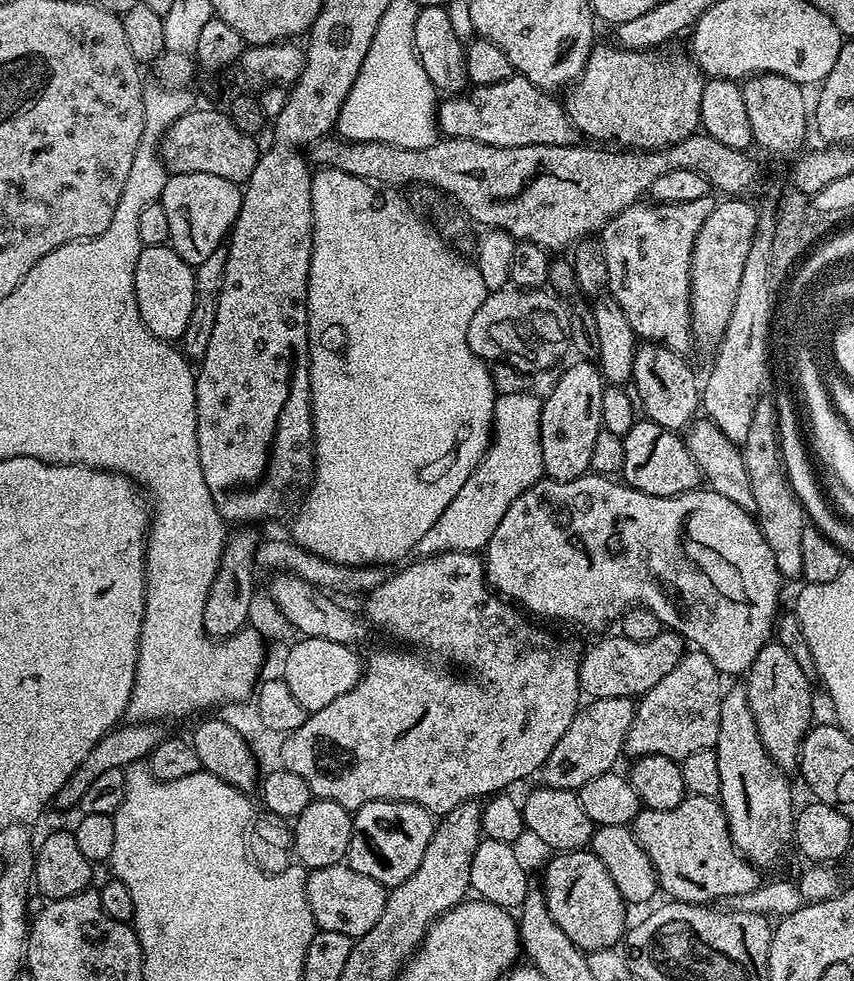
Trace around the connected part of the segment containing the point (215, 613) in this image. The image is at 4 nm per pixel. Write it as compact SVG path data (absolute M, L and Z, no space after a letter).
M236 526L227 533L220 565L214 574L214 582L208 587L208 597L202 610L204 632L208 636L233 636L249 623L248 615L252 612L252 568L256 549L262 543L260 530L256 526Z

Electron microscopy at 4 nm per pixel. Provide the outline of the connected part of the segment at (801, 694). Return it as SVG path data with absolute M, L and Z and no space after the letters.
M777 642L764 644L762 650L758 650L758 658L754 658L747 670L748 701L756 729L762 738L766 754L770 754L770 758L781 770L795 769L800 763L800 747L804 735L814 723L812 685L813 681L802 674L793 655Z

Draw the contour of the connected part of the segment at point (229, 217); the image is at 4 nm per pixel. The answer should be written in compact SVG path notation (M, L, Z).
M201 172L169 175L158 202L170 222L170 247L190 265L206 262L231 233L240 213L241 199L241 189L226 178Z

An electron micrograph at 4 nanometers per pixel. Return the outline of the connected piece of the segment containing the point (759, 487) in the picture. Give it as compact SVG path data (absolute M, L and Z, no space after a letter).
M767 403L756 407L754 422L750 422L750 434L742 446L746 474L750 474L750 486L754 490L755 517L762 534L774 554L781 577L802 577L802 530L806 526L806 515L799 498L788 481L780 450L777 432L777 414Z

